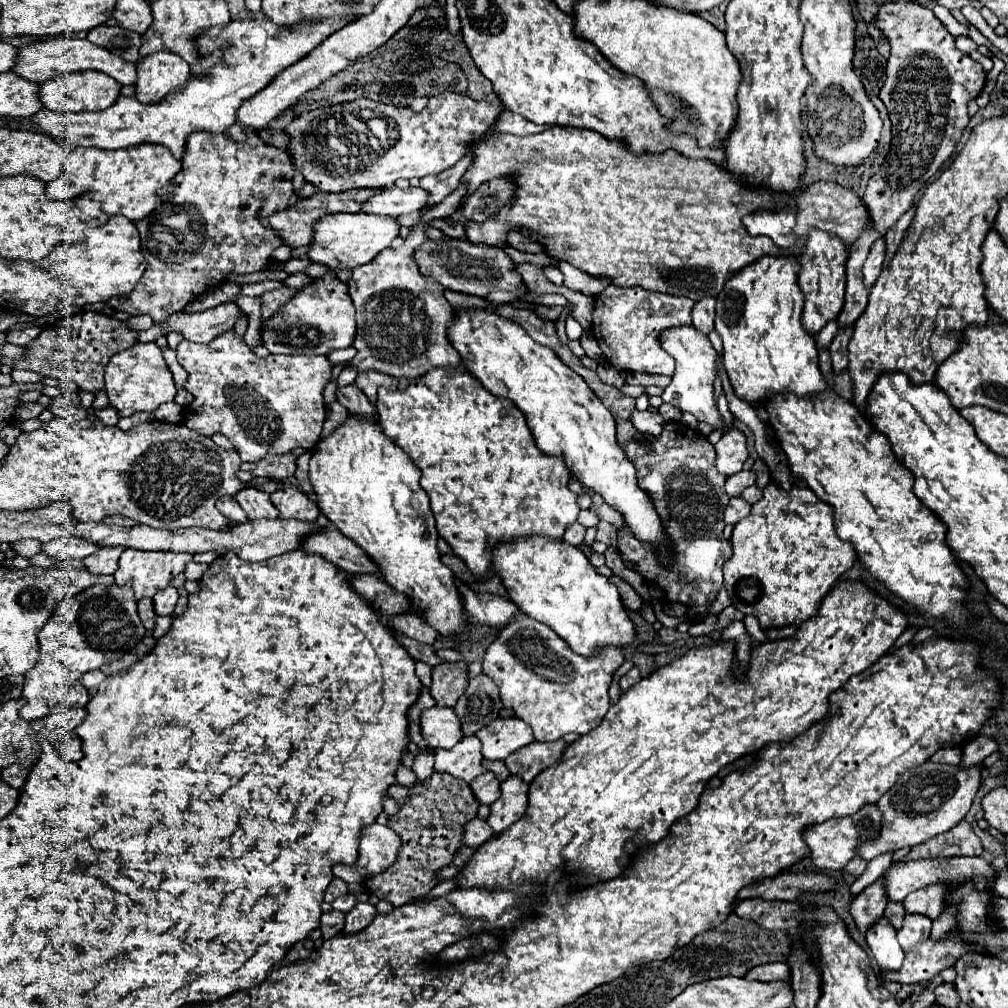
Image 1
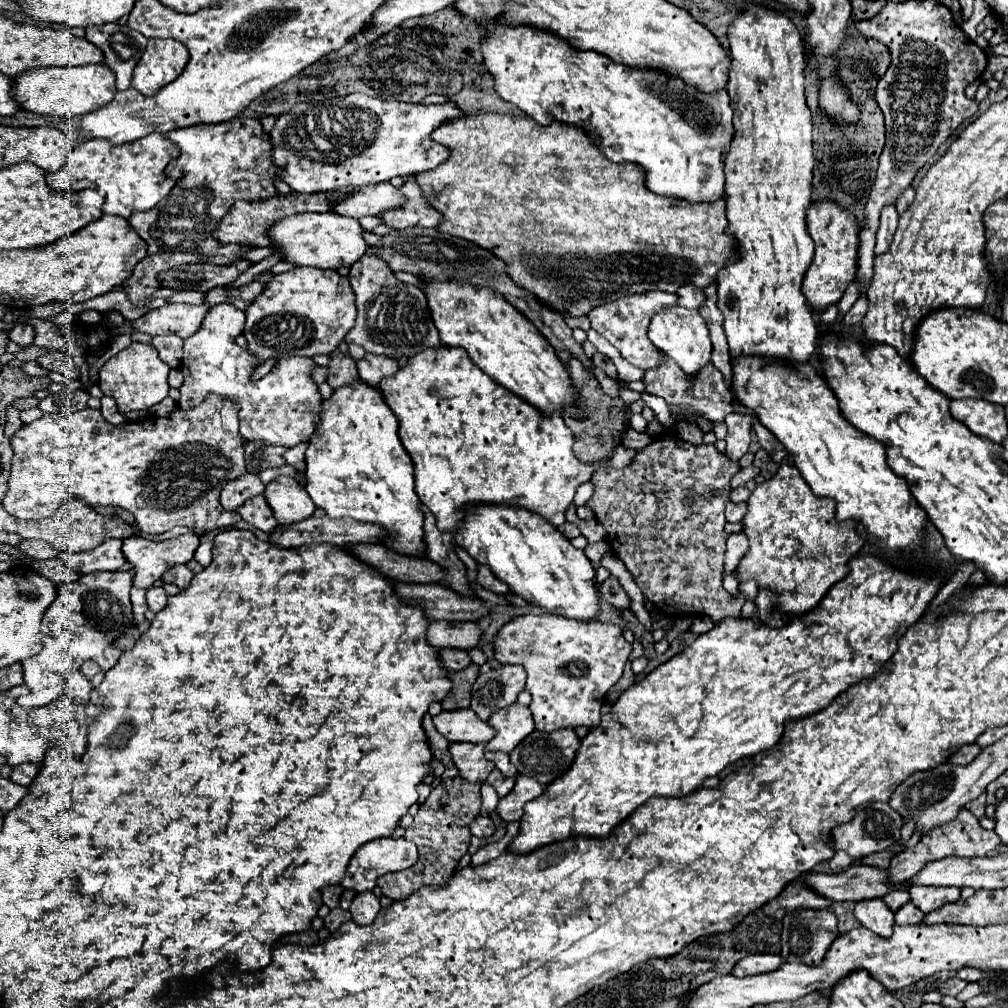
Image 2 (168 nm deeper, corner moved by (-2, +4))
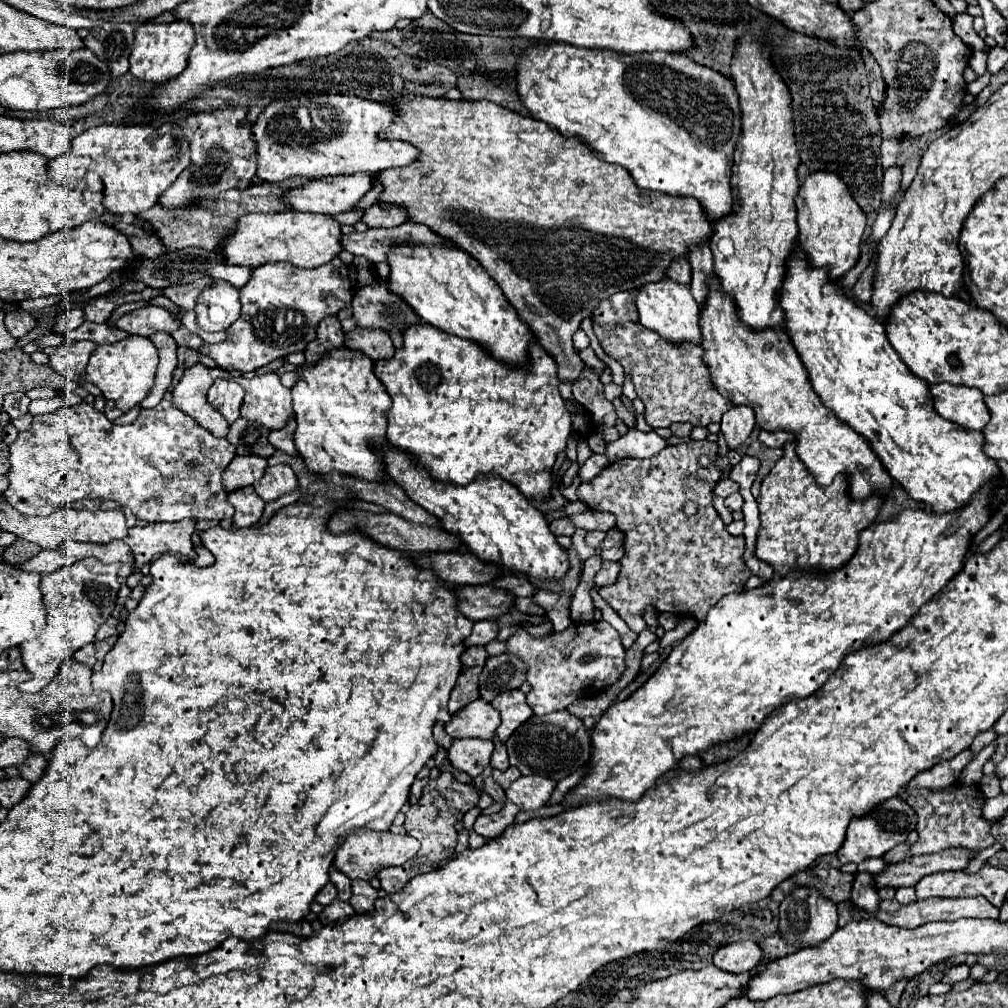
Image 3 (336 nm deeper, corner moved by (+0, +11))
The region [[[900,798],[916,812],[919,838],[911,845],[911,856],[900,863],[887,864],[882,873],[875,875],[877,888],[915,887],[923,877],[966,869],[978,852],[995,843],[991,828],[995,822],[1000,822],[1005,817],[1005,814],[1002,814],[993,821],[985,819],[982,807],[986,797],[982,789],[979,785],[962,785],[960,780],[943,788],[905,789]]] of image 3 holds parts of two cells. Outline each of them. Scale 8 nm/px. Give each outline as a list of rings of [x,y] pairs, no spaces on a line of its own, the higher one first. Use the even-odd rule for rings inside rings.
[[[960,780],[943,788],[905,789],[900,798],[910,805],[918,817],[919,838],[914,845],[911,845],[911,856],[938,853],[938,851],[954,848],[983,851],[995,843],[991,828],[995,822],[1000,822],[1005,817],[1005,814],[1002,814],[993,821],[985,819],[982,807],[984,807],[986,797],[982,789],[979,785],[962,785]]]
[[[954,848],[938,851],[938,853],[908,856],[905,861],[887,864],[886,869],[875,875],[879,887],[915,887],[923,877],[941,872],[957,872],[964,870],[974,857],[976,851]]]

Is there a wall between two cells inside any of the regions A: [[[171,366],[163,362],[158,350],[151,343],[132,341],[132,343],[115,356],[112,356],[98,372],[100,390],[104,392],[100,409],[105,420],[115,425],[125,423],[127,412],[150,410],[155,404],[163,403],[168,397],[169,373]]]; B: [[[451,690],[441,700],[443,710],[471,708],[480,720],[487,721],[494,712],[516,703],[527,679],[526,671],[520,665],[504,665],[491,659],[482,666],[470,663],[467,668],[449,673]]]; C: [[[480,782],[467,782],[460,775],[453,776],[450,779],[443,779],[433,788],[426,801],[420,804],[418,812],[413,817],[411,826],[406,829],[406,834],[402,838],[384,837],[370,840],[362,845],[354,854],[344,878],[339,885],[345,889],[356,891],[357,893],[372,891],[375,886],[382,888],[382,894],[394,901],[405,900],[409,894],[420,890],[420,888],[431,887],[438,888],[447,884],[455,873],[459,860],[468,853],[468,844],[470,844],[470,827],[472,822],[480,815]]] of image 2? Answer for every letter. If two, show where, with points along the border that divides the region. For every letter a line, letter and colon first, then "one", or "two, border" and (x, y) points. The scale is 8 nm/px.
A: two, border (105, 395), (109, 395), (115, 401), (117, 409), (123, 415)
B: two, border (479, 667), (478, 673), (471, 685), (469, 706)
C: two, border (403, 838), (416, 847), (417, 860), (402, 870), (383, 873), (377, 884)

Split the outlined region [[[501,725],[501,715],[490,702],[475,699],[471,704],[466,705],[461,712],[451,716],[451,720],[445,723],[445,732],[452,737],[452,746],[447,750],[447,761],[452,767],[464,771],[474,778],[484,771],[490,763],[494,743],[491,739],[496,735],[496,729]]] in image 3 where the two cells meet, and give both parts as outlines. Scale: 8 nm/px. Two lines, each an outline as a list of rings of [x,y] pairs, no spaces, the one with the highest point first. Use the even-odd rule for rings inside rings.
[[[475,699],[466,705],[461,712],[451,716],[451,720],[445,723],[445,732],[452,740],[466,738],[479,738],[491,740],[496,735],[496,729],[501,725],[501,715],[490,702]]]
[[[479,738],[453,740],[451,745],[447,750],[447,761],[472,778],[482,774],[494,752],[494,743],[491,740]]]

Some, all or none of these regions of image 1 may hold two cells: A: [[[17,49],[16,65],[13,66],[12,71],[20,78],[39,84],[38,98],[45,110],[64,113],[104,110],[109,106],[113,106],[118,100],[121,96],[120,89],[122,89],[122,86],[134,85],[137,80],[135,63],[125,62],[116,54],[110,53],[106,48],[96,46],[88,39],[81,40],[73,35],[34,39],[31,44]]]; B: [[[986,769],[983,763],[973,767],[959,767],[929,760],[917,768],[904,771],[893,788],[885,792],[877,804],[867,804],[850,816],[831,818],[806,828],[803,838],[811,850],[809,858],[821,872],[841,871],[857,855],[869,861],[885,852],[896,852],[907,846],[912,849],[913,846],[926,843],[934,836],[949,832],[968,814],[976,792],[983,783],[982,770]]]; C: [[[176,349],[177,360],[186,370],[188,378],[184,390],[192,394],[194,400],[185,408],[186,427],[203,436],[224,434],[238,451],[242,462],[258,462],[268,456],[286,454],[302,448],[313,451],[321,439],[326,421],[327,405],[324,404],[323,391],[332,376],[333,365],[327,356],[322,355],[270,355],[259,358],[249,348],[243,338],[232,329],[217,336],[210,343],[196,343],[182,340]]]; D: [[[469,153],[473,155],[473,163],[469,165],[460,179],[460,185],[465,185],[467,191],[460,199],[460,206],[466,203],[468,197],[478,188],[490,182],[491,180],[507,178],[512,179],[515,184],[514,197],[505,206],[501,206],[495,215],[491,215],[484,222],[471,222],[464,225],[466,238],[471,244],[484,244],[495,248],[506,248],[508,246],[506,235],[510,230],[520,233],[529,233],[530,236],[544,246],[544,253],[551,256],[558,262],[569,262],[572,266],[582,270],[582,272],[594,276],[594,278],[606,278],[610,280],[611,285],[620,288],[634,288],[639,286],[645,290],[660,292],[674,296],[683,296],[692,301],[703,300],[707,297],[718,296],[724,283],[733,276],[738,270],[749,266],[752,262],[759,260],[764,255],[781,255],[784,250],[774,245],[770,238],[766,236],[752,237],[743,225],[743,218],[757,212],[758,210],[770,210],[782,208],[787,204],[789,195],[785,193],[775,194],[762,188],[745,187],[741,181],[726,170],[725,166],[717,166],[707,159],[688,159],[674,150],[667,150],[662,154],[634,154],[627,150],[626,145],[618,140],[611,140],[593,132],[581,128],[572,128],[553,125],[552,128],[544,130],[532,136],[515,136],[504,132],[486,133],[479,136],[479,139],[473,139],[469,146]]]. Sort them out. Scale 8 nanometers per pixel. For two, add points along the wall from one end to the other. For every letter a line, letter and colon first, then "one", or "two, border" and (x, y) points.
A: two, border (39, 84), (62, 73), (92, 69), (106, 73), (121, 86)
B: two, border (877, 804), (877, 808), (882, 814), (878, 836), (864, 842), (857, 849), (858, 854)
C: one
D: one

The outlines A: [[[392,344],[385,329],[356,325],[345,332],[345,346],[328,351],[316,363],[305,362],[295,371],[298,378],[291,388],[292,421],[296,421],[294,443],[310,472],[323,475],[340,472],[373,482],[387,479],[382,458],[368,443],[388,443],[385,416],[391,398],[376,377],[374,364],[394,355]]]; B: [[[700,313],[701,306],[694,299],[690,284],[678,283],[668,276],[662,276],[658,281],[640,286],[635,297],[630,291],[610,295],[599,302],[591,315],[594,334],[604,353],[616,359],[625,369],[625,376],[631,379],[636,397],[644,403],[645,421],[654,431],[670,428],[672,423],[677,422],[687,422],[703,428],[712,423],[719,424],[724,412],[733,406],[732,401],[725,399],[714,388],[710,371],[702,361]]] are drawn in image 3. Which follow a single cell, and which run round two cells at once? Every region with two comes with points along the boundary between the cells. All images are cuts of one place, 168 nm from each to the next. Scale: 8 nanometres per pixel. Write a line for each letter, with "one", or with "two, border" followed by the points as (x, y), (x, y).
A: two, border (344, 346), (359, 349), (374, 361)
B: two, border (634, 297), (634, 307), (641, 324), (675, 344), (699, 345)

